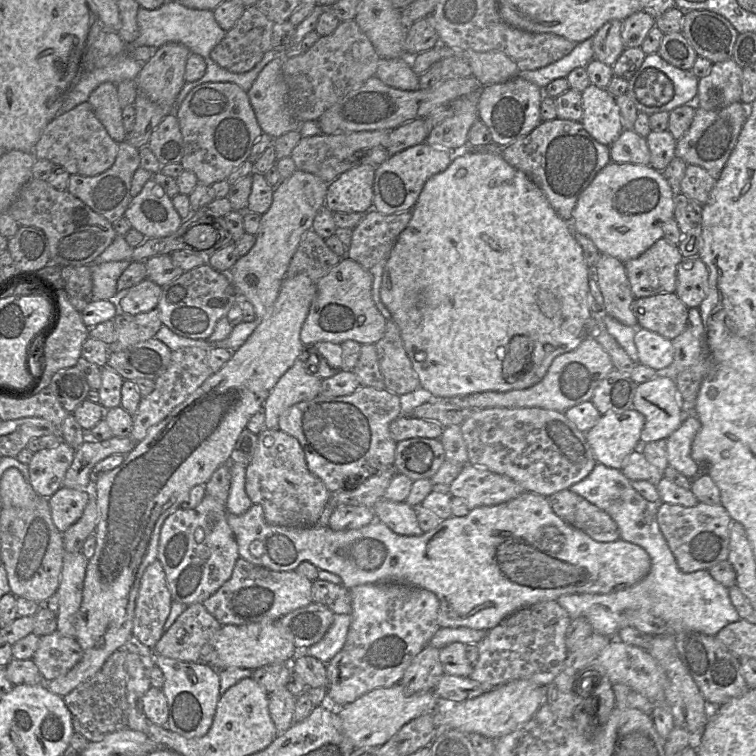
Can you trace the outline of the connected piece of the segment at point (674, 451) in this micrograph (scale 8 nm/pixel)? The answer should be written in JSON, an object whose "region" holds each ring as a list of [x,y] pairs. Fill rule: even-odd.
{"region":[[[697,416],[684,417],[681,425],[667,438],[669,465],[689,479],[703,472],[691,456],[692,443],[700,429],[701,422]]]}

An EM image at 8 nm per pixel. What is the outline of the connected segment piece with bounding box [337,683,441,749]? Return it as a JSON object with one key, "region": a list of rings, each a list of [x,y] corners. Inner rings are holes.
{"region":[[[398,683],[389,688],[377,688],[359,697],[354,702],[337,708],[344,734],[355,749],[381,747],[411,720],[434,713],[440,706],[439,698],[433,691],[409,694]]]}

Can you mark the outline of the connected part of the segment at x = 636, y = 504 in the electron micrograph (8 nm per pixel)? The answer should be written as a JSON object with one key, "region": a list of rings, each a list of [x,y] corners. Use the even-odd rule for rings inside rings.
{"region":[[[597,463],[587,477],[569,489],[608,513],[618,526],[620,539],[639,545],[651,559],[649,574],[631,587],[606,594],[560,596],[557,602],[567,611],[571,620],[584,617],[591,624],[593,632],[616,639],[622,628],[630,626],[628,611],[647,611],[665,621],[670,631],[689,629],[711,636],[740,619],[730,600],[729,588],[714,580],[708,570],[692,573],[679,570],[658,525],[659,502],[651,502],[641,496],[621,470]]]}

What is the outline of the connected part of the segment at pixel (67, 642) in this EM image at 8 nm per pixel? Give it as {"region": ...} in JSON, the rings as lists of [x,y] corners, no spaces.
{"region":[[[55,631],[40,637],[32,660],[47,683],[68,673],[81,658],[82,649],[76,639]]]}

